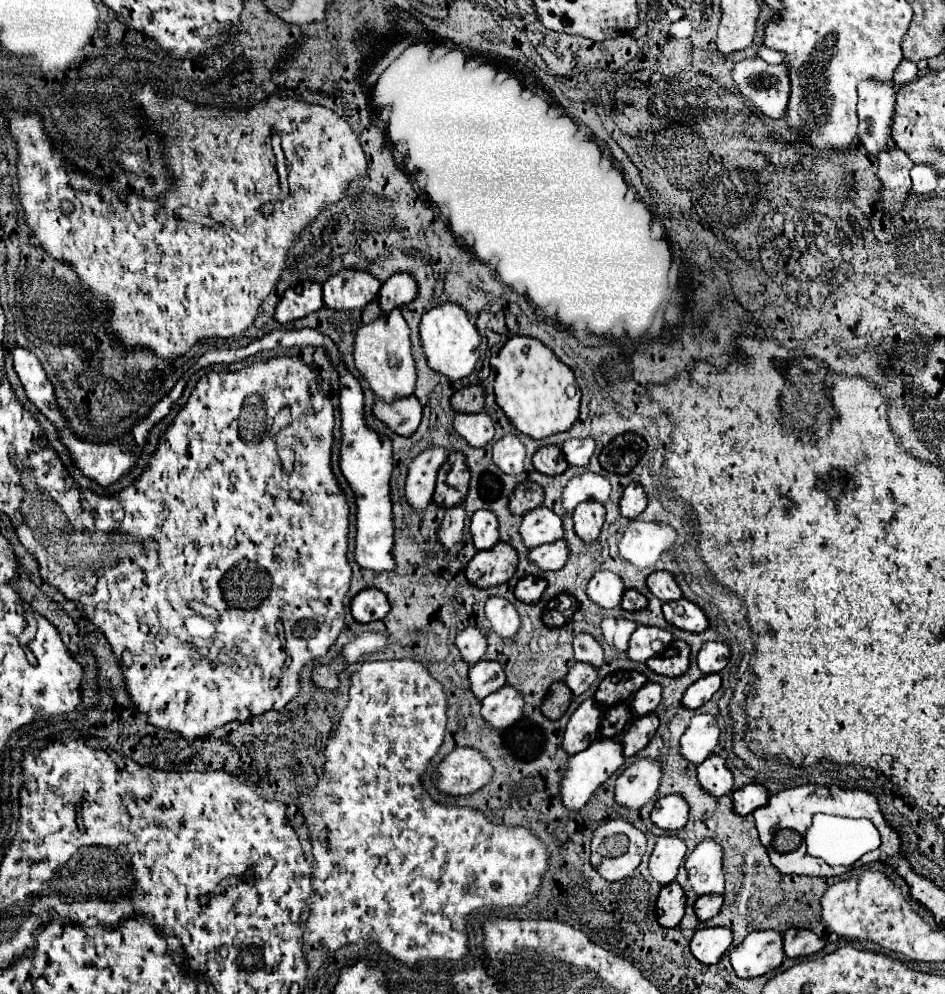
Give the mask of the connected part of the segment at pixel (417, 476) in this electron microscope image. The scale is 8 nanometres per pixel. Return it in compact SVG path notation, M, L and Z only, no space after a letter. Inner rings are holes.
M430 448L420 452L408 468L408 478L406 478L406 488L404 496L408 506L412 506L414 512L424 510L424 506L430 504L434 486L436 486L436 474L446 460L446 450L444 448Z

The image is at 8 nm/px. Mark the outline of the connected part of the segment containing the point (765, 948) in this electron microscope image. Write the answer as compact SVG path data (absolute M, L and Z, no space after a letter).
M774 930L750 932L730 952L730 962L738 978L756 978L772 972L784 960L782 934Z

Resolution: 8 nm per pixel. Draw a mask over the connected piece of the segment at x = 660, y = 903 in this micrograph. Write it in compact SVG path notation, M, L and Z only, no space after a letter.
M678 882L662 886L656 900L656 908L664 910L664 916L658 918L658 924L662 928L676 928L684 916L684 904L686 904L686 896Z

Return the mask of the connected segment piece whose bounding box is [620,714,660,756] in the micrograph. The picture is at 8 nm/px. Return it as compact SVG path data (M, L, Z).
M648 714L648 716L632 720L624 736L620 738L620 742L624 744L624 756L634 756L636 752L640 752L648 744L648 740L654 736L658 724L660 722L656 714Z

